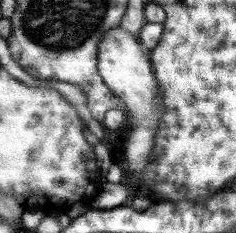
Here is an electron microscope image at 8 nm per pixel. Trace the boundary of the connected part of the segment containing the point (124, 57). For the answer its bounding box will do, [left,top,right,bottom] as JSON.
[92,24,162,209]

